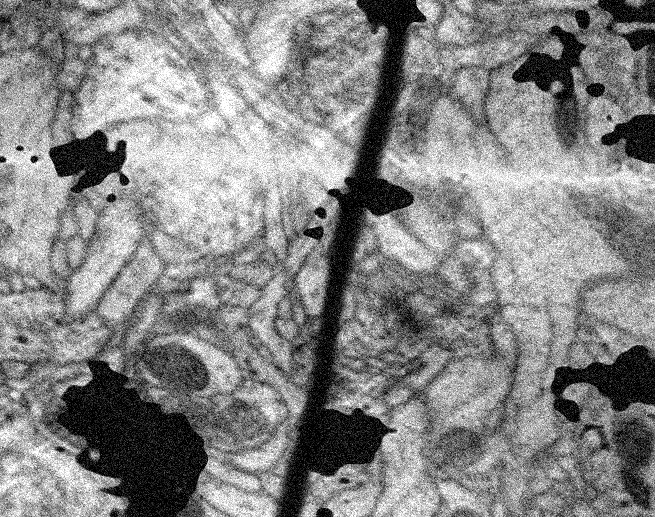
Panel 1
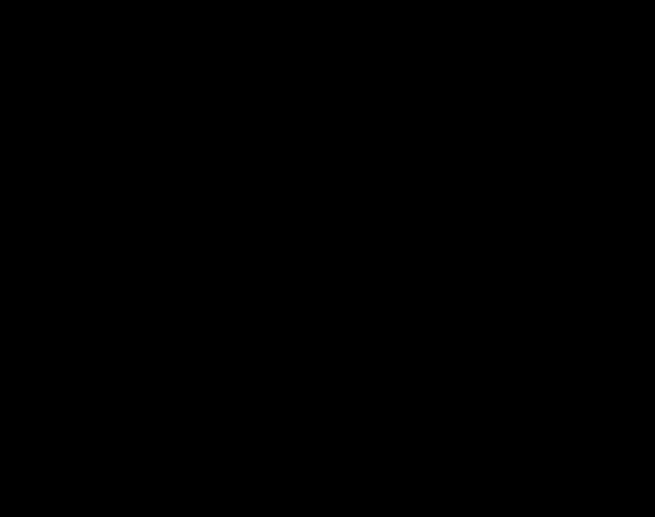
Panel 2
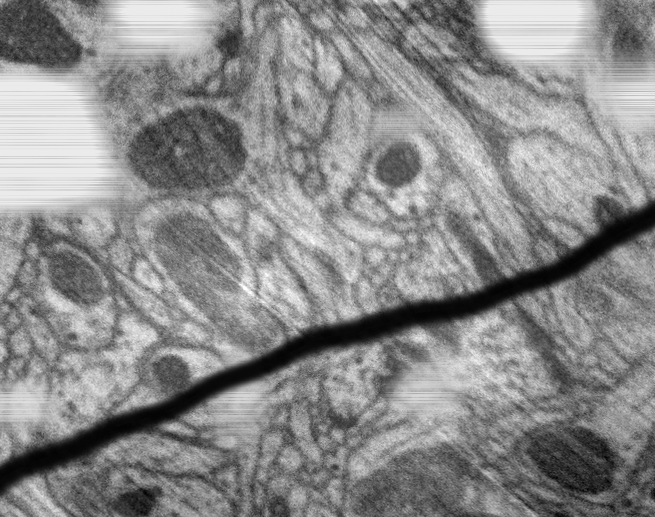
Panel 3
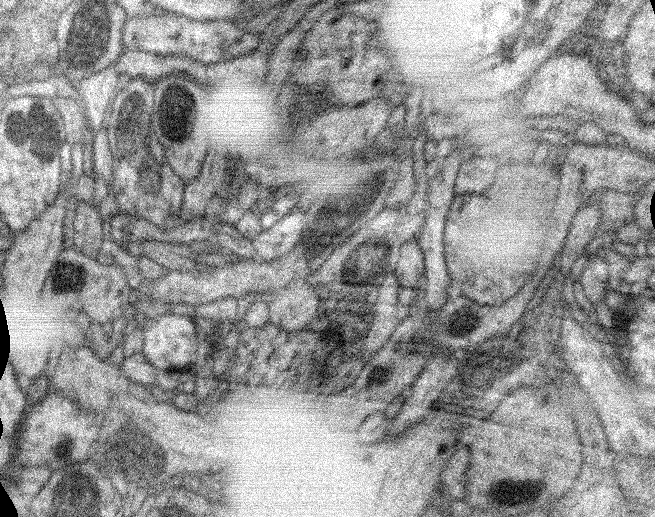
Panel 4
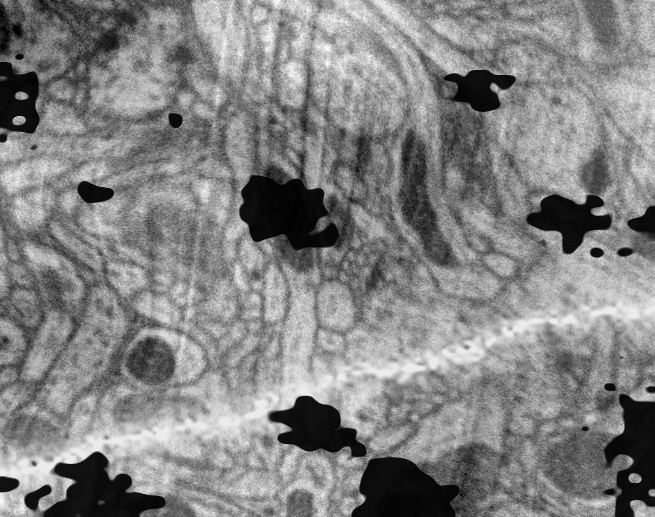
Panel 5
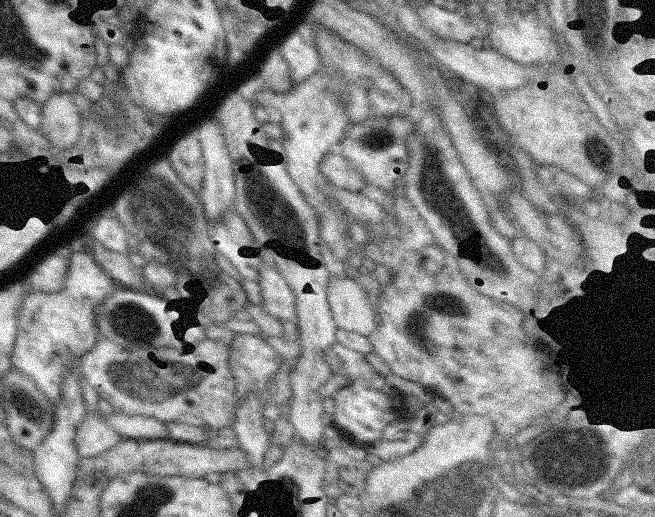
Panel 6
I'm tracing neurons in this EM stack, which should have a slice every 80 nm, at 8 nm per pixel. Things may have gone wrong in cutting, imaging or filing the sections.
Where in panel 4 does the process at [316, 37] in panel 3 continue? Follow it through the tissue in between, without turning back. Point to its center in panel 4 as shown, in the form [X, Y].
[478, 175]

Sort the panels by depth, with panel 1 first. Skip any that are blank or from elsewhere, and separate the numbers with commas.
1, 4, 5, 6, 3

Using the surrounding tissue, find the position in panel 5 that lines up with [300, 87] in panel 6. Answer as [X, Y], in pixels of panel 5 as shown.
[307, 98]

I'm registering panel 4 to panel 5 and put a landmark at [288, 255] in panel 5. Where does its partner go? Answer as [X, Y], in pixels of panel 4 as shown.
[309, 236]

